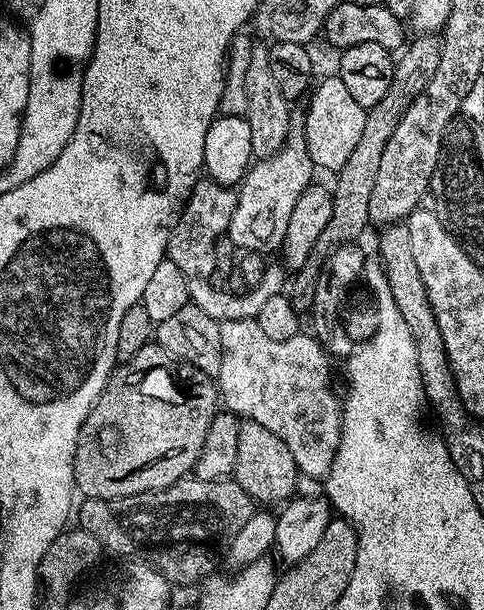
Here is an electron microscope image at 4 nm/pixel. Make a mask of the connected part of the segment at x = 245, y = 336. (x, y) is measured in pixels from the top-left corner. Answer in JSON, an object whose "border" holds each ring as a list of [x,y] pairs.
{"border":[[[227,317],[218,325],[222,360],[216,382],[225,410],[272,429],[288,445],[305,478],[325,480],[340,445],[343,425],[343,404],[330,384],[331,360],[326,348],[310,333],[293,335],[288,341],[272,341],[260,329],[257,318],[242,318],[246,319]]]}

